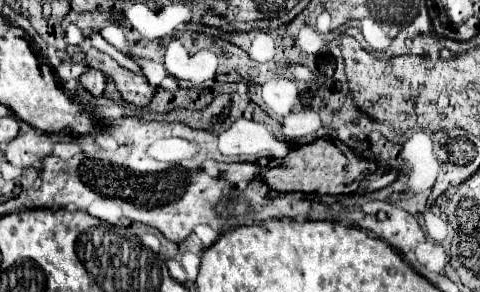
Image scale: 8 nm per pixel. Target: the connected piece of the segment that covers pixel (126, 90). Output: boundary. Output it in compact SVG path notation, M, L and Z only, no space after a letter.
M91 48L85 54L85 62L89 68L101 70L111 82L115 82L115 88L119 90L121 98L129 104L135 104L139 108L147 106L155 94L155 88L147 82L145 76L139 76L127 68L121 68L113 58L107 54Z

